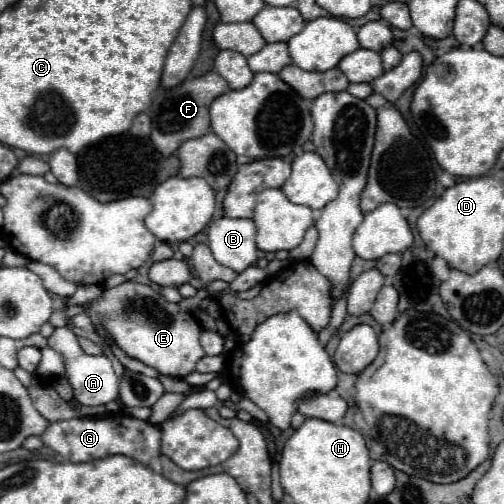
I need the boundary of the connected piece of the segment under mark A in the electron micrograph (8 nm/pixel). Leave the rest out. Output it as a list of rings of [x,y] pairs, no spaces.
[[[69,327],[55,329],[55,333],[49,337],[49,347],[55,349],[65,359],[65,379],[73,387],[73,395],[75,395],[77,403],[81,403],[81,405],[105,405],[105,403],[111,403],[117,399],[119,379],[113,373],[111,361],[105,355],[99,355],[99,357],[87,355],[79,345],[77,335]]]

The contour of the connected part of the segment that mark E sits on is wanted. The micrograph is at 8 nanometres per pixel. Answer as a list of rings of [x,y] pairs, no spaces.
[[[125,281],[113,289],[105,289],[101,293],[101,297],[97,297],[95,301],[85,305],[85,313],[91,317],[91,323],[95,329],[107,331],[113,339],[113,343],[117,343],[129,357],[139,359],[141,363],[157,369],[161,375],[171,375],[171,377],[185,377],[191,371],[195,371],[197,361],[205,355],[201,343],[199,343],[199,335],[201,335],[201,327],[197,323],[197,319],[185,311],[181,311],[181,307],[177,303],[169,303],[163,299],[161,293],[157,293],[153,287],[143,285],[143,283],[133,283],[133,281]]]

